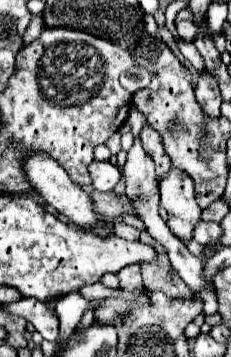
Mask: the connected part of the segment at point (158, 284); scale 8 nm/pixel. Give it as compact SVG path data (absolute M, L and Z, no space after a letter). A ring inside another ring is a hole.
M146 230L140 233L140 241L153 247L158 259L154 263L142 263L142 279L144 279L144 287L152 289L152 291L162 291L170 297L186 297L192 295L192 291L186 287L186 283L182 283L182 279L178 277L178 273L170 267L170 261L164 251L164 248L156 240L152 239Z

